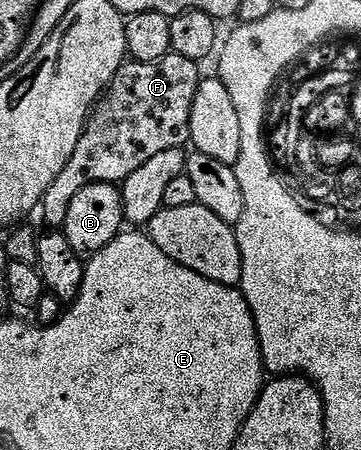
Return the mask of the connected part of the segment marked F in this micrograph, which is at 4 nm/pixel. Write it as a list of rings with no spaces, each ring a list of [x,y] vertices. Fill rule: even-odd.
[[[173,54],[160,58],[160,62],[140,62],[130,60],[123,64],[122,69],[112,78],[110,87],[99,96],[86,119],[84,130],[80,134],[80,142],[76,142],[76,150],[72,158],[68,158],[68,166],[60,170],[56,182],[48,186],[40,205],[40,213],[47,220],[49,227],[61,229],[66,222],[68,206],[72,198],[84,186],[103,182],[121,182],[130,177],[133,172],[140,170],[148,158],[161,154],[169,148],[182,148],[190,138],[190,115],[192,102],[196,98],[196,90],[200,73],[195,61],[175,56]]]

